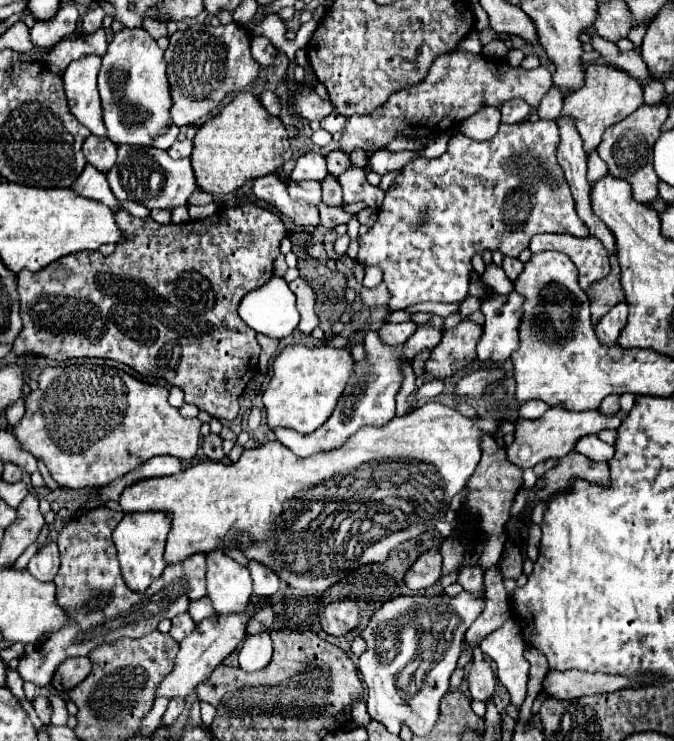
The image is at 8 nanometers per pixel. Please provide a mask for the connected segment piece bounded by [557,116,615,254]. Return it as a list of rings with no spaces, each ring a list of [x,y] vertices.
[[[559,116],[557,126],[559,126],[559,136],[561,136],[561,142],[557,148],[557,162],[563,168],[565,178],[571,186],[571,192],[577,204],[577,214],[587,224],[591,236],[599,238],[609,254],[615,254],[613,234],[591,210],[591,200],[589,200],[591,186],[587,182],[587,154],[583,150],[579,132],[575,130],[575,122],[571,122],[571,118]]]

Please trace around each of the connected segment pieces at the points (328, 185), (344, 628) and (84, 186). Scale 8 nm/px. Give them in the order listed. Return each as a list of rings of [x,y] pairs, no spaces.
[[[327,174],[321,180],[321,188],[323,188],[323,202],[327,206],[341,206],[341,186],[337,182],[337,178],[333,174]]]
[[[353,600],[331,602],[323,608],[319,616],[321,616],[321,628],[333,636],[347,634],[359,624],[359,608]]]
[[[87,164],[85,170],[79,174],[79,178],[71,184],[71,190],[75,190],[79,196],[103,202],[111,210],[119,210],[117,198],[111,194],[111,188],[107,186],[107,176],[99,170],[91,168],[91,164]]]

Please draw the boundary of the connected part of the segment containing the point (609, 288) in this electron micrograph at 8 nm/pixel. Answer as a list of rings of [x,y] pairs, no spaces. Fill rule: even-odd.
[[[609,256],[609,262],[611,262],[609,276],[595,282],[587,290],[587,296],[591,300],[591,320],[593,320],[593,324],[597,324],[615,304],[625,300],[625,292],[621,288],[621,280],[619,280],[617,256]]]

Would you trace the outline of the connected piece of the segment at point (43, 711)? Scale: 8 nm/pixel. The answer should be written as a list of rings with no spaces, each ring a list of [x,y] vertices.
[[[37,696],[37,698],[33,700],[33,706],[35,706],[35,712],[37,712],[37,716],[41,718],[41,722],[43,722],[43,724],[49,724],[49,722],[51,722],[51,704],[49,704],[49,698]]]

